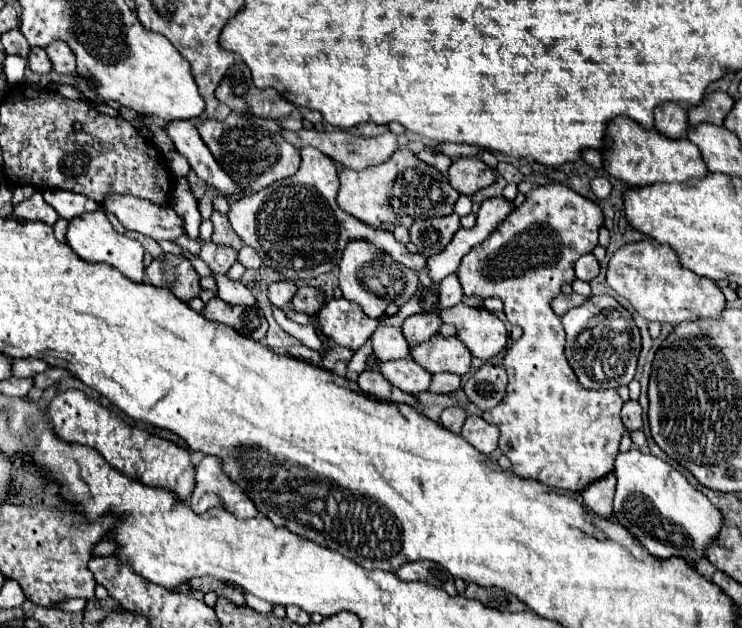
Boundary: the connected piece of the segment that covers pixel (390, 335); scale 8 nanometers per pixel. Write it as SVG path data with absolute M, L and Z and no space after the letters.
M381 325L371 335L373 353L379 361L393 361L393 359L405 359L409 355L409 345L405 343L405 337L401 333L401 327Z

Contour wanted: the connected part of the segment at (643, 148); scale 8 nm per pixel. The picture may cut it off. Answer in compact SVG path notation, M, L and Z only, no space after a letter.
M617 117L609 123L607 139L611 141L609 147L603 149L605 169L609 175L625 181L629 187L687 181L693 177L705 177L709 173L695 143L689 143L687 139L667 139L657 131L643 129L639 123L633 123L627 117Z

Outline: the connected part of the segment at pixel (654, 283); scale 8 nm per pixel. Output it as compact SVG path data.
M649 237L639 243L627 243L613 253L607 267L607 283L647 321L657 321L661 325L679 325L699 317L721 319L721 311L725 309L725 297L713 281L681 267L677 253L673 253L671 247Z

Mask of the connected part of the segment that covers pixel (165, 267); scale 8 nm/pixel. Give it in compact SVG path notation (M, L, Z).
M163 255L153 259L145 269L147 281L155 287L169 289L177 299L189 301L199 295L199 275L193 265L181 255Z

